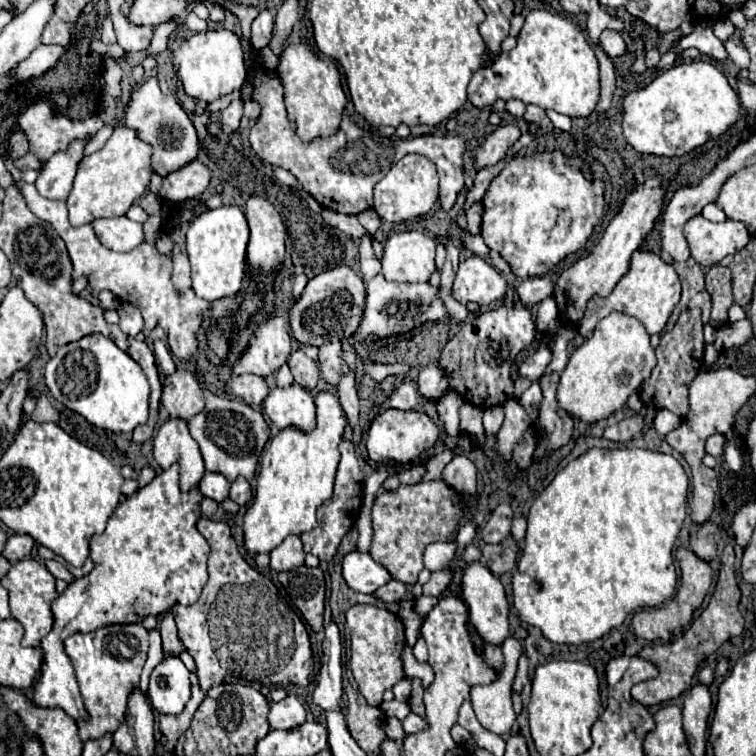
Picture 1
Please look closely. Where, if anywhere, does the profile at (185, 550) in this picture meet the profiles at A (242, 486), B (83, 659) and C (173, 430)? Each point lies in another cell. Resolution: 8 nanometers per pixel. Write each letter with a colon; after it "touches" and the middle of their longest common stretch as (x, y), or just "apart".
A: apart
B: touches (72, 664)
C: touches (179, 477)

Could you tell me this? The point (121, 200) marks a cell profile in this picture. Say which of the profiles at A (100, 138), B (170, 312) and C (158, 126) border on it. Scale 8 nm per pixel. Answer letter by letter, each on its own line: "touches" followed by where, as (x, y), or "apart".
A: touches (103, 145)
B: touches (69, 219)
C: touches (143, 140)

